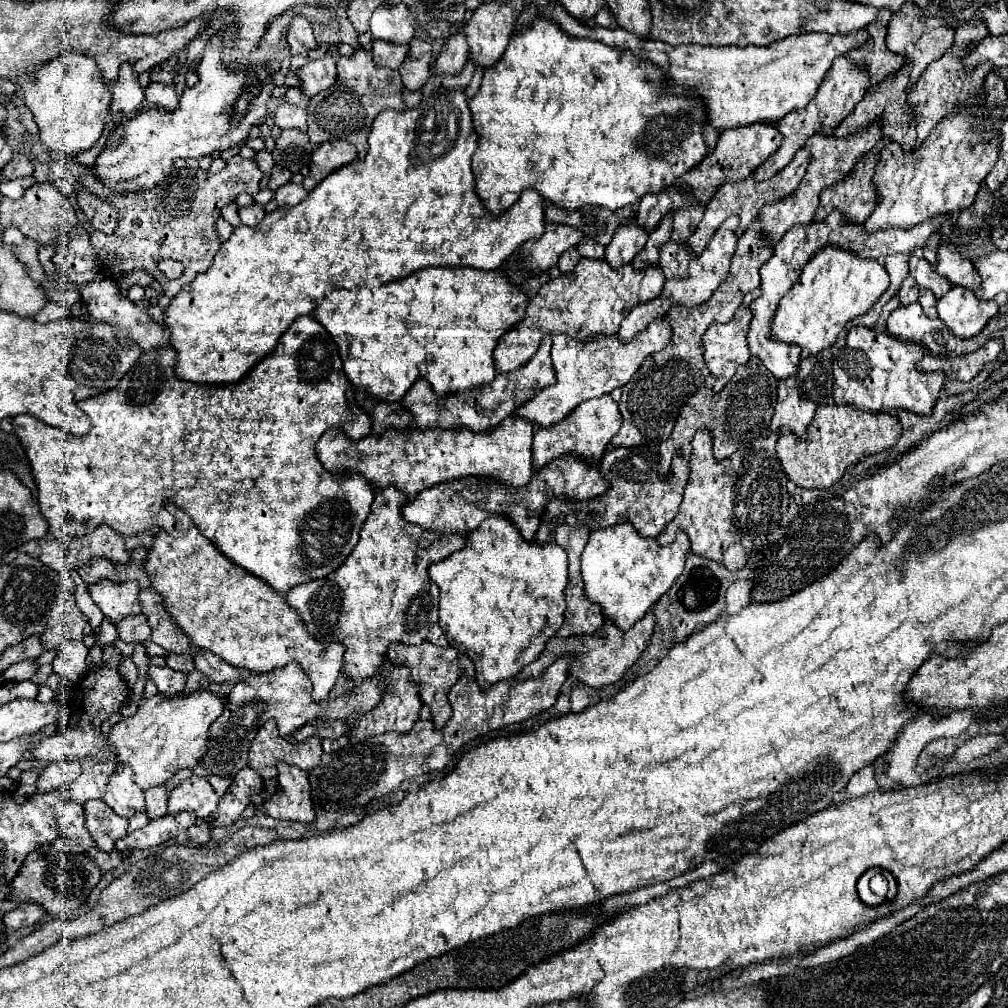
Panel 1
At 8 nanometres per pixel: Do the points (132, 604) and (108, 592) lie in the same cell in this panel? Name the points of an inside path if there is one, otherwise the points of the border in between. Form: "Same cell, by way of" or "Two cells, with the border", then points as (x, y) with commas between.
Same cell, by way of (128, 607)

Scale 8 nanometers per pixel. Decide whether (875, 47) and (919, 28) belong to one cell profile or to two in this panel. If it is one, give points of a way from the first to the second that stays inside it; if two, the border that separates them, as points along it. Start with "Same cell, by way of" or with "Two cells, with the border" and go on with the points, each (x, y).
Two cells, with the border (892, 14), (891, 20), (888, 24), (886, 46), (887, 49), (891, 51), (891, 53), (902, 55), (906, 59), (905, 63)

